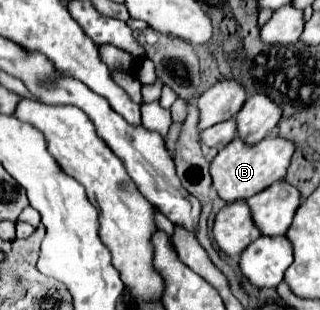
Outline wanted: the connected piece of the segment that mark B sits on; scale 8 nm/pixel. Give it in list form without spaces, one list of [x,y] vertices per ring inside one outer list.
[[[239,138],[229,142],[223,150],[217,152],[213,158],[209,172],[213,180],[213,188],[217,190],[219,198],[225,202],[237,202],[237,200],[247,200],[253,194],[265,190],[273,182],[283,180],[287,172],[287,164],[291,162],[295,146],[283,138],[265,138],[255,146],[243,144]]]

